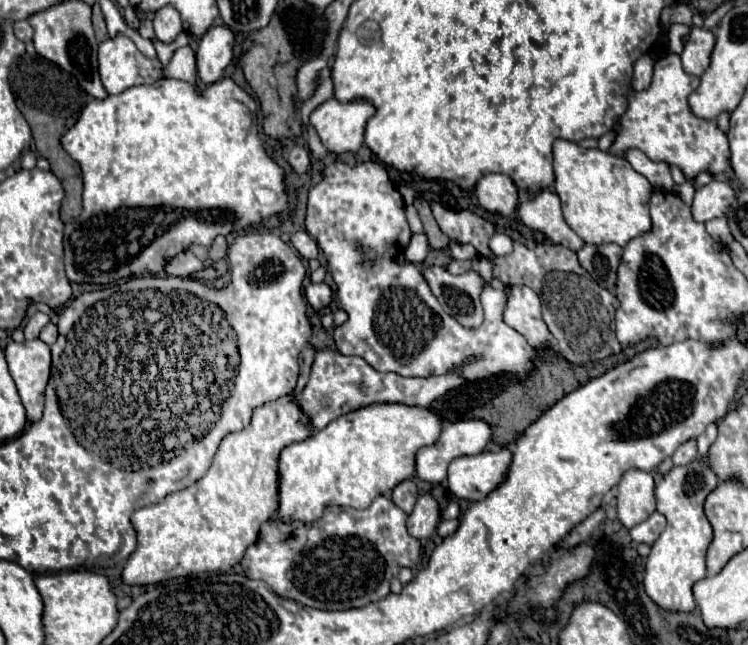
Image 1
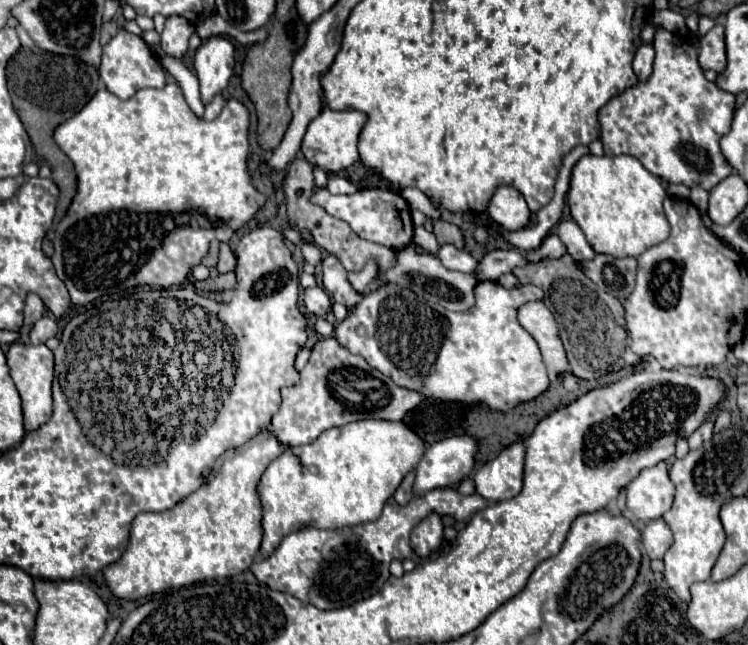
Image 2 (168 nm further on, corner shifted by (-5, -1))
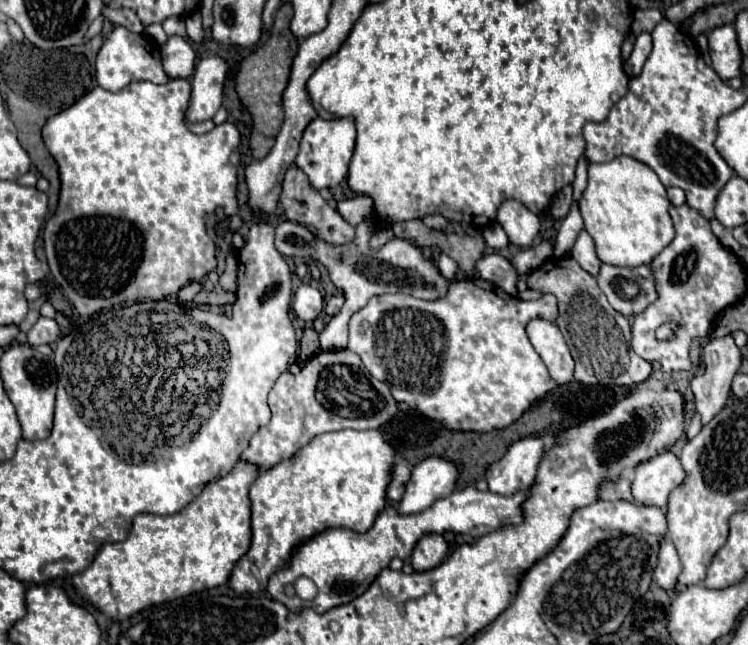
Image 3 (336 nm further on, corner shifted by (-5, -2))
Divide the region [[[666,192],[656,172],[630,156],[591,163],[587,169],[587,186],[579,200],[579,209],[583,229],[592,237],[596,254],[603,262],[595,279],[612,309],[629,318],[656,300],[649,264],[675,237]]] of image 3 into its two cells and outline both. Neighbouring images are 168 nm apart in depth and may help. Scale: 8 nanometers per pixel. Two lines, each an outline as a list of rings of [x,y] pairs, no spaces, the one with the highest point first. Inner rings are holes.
[[[630,156],[591,163],[587,186],[579,200],[583,229],[592,237],[598,258],[606,264],[626,268],[649,265],[675,237],[667,189],[656,172]]]
[[[603,263],[595,279],[612,309],[629,318],[645,310],[657,297],[649,265],[626,268]]]

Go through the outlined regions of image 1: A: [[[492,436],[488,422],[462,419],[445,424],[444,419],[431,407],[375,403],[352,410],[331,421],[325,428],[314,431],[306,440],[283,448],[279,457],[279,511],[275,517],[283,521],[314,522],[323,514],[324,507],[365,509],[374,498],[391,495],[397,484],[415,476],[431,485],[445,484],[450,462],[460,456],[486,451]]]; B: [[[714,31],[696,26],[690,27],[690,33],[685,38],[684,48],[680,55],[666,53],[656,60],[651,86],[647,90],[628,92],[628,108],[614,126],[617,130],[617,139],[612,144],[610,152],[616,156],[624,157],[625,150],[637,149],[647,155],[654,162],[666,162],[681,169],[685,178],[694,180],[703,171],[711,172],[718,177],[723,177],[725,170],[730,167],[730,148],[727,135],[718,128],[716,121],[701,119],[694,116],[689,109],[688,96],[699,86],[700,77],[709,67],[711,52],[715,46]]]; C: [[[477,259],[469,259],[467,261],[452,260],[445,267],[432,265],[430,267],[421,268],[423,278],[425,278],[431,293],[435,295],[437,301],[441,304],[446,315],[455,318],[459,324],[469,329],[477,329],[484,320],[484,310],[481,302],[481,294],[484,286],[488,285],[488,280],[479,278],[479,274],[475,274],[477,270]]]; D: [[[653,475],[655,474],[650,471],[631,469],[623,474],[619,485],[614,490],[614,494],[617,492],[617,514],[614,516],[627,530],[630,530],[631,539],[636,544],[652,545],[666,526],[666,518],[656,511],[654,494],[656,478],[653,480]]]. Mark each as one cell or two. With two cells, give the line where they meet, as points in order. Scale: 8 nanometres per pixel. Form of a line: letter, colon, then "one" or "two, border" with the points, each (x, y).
A: two, border (445, 424), (433, 443), (421, 447), (416, 452), (414, 461), (416, 475)
B: two, border (680, 55), (681, 66), (688, 73), (699, 77)
C: two, border (445, 266), (450, 273), (456, 274), (462, 273), (469, 268), (476, 268)
D: two, border (655, 511), (637, 523), (630, 531)

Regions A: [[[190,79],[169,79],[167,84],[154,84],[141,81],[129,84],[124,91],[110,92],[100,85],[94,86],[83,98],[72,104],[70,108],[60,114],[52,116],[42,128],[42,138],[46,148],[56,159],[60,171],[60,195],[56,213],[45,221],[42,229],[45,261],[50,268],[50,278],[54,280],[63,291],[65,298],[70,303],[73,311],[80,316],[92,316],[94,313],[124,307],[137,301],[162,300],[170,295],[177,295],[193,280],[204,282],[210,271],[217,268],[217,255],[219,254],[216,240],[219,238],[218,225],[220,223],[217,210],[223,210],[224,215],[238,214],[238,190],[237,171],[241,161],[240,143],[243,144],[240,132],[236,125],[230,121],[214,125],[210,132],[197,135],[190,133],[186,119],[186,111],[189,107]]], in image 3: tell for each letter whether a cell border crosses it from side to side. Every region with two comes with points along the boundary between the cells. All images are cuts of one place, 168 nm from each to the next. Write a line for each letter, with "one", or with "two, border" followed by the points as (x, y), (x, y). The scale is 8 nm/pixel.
A: one

